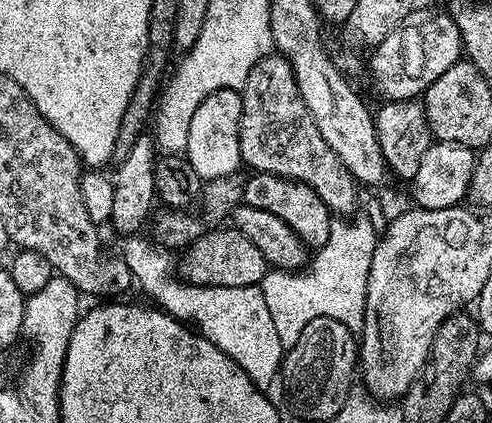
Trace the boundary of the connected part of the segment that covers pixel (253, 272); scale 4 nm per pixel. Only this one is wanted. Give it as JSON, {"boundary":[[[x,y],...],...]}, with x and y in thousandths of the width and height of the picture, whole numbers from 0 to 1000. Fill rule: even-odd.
{"boundary":[[[431,537],[431,544],[409,548],[372,591],[374,610],[362,617],[366,662],[386,674],[457,674],[459,678],[508,678],[526,674],[528,662],[545,648],[549,634],[541,603],[500,565],[484,544],[457,537]]]}

